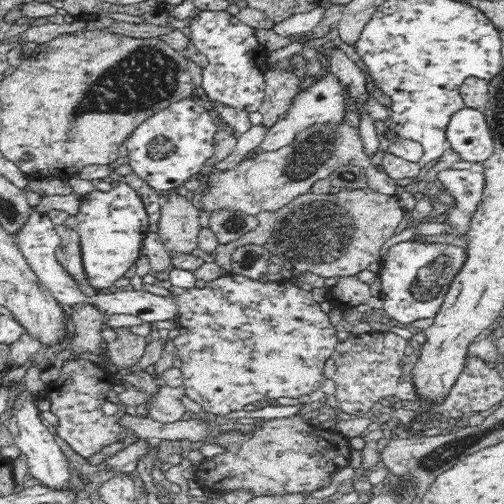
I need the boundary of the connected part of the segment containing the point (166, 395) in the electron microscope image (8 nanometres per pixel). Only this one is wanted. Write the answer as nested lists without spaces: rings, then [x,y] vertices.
[[[159,385],[159,392],[149,404],[149,417],[161,423],[171,423],[188,417],[189,413],[183,404],[186,395],[184,386],[170,388],[167,385]]]

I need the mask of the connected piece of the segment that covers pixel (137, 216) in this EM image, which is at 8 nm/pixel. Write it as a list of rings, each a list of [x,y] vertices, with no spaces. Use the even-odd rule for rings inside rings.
[[[109,177],[104,181],[111,183],[112,189],[107,192],[94,189],[84,195],[79,211],[75,214],[85,282],[97,290],[112,286],[138,260],[150,226],[142,199],[131,186],[124,182],[114,182]]]

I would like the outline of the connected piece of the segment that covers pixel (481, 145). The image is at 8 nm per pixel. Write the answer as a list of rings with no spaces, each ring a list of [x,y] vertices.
[[[462,108],[450,119],[445,134],[462,160],[482,164],[492,156],[495,146],[482,109]]]

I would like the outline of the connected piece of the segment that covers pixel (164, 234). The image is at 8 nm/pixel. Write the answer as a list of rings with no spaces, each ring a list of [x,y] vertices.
[[[168,192],[156,233],[169,252],[198,253],[198,211],[187,196]]]

